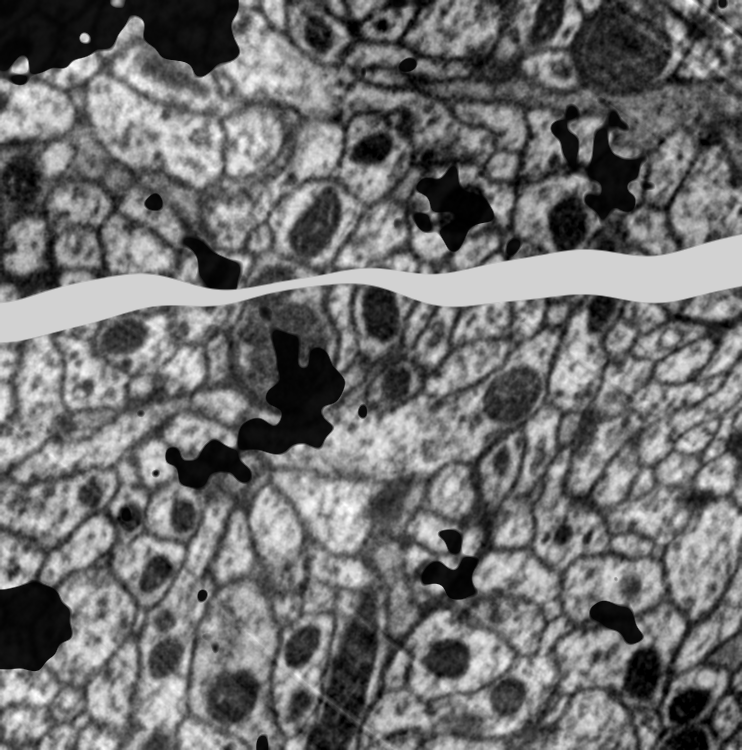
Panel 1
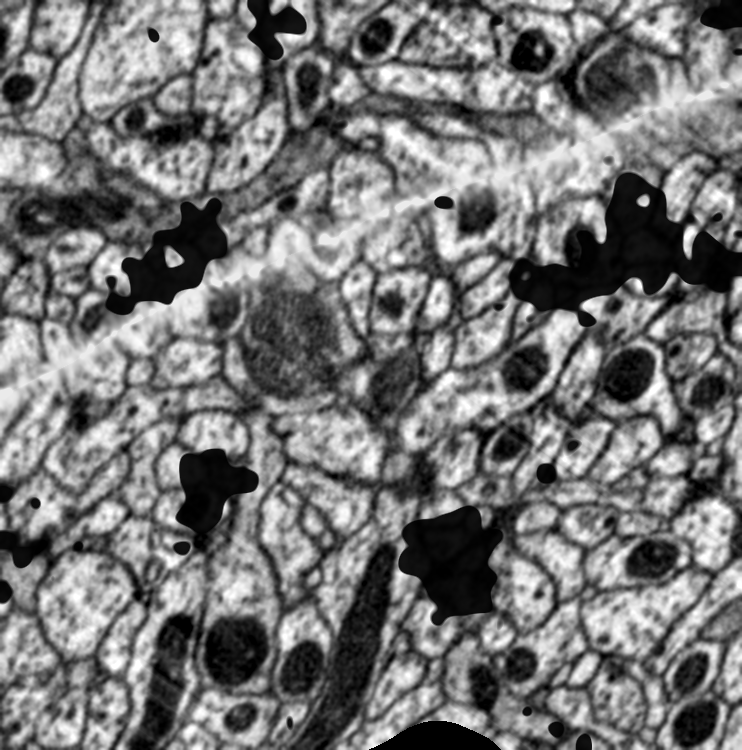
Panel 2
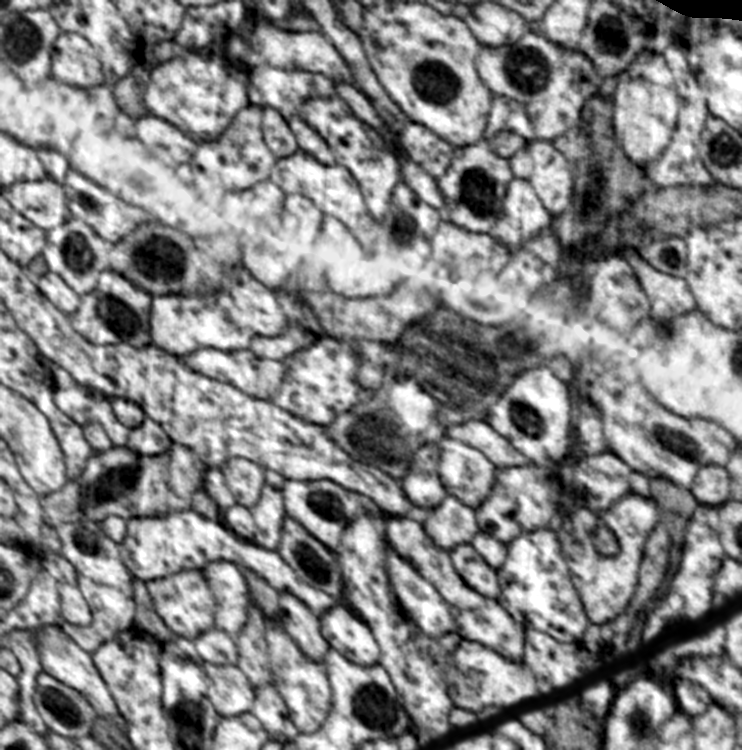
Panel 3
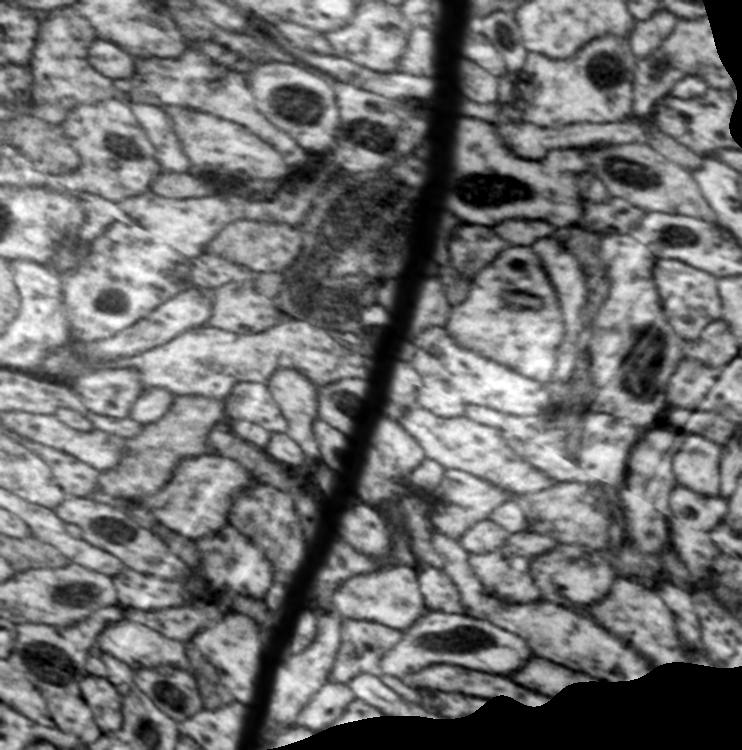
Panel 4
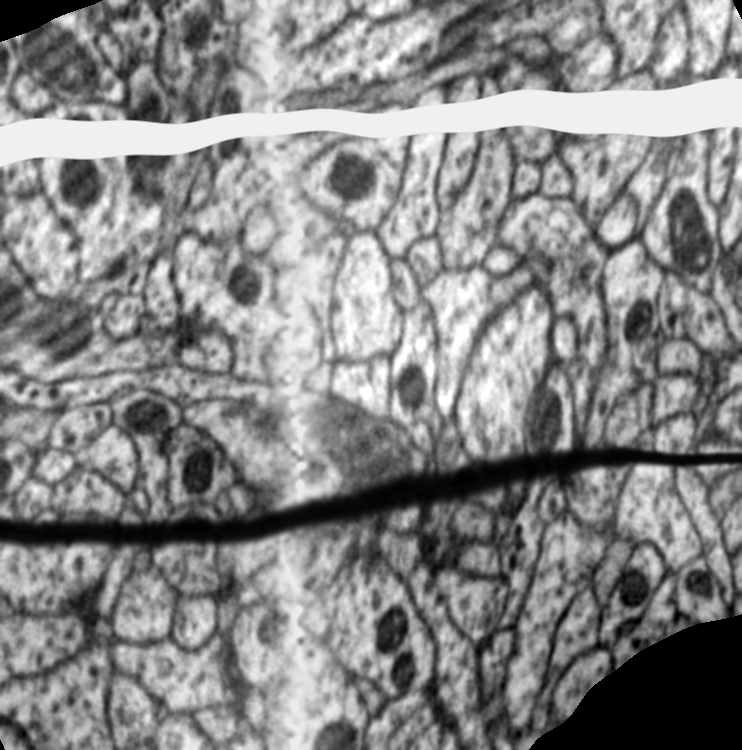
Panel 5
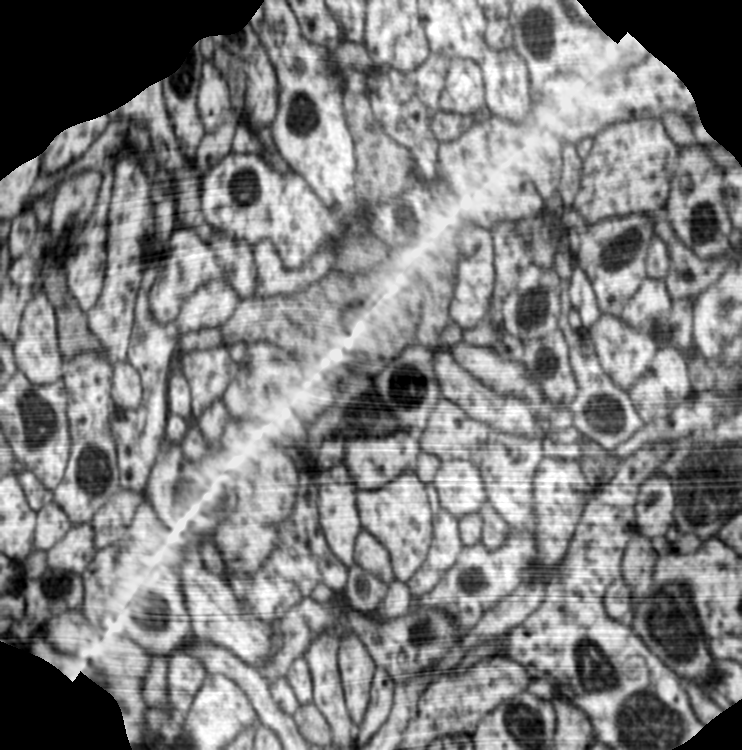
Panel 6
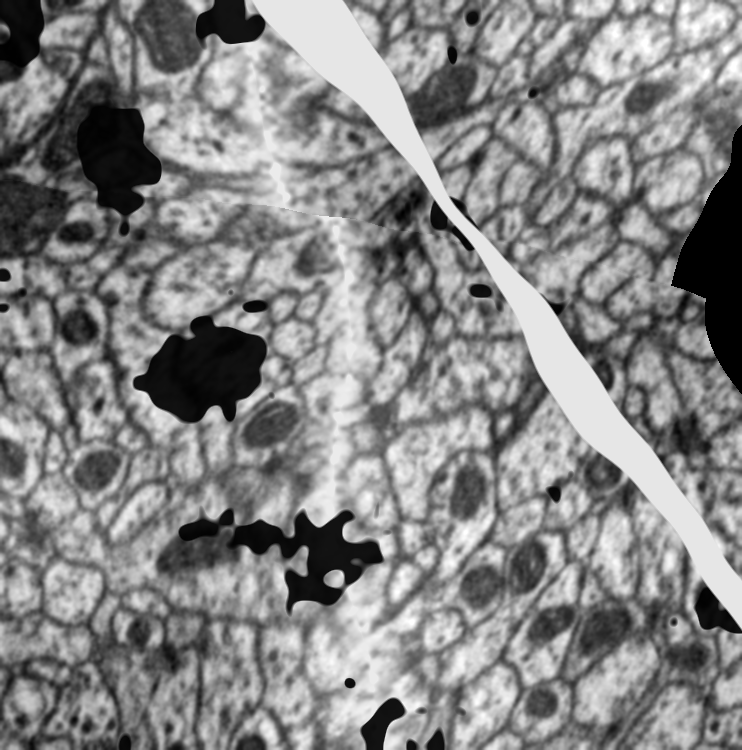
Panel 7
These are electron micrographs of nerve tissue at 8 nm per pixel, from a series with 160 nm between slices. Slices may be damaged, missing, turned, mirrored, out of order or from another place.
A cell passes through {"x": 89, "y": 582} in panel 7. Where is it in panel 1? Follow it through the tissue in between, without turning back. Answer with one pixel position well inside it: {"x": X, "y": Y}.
{"x": 98, "y": 536}

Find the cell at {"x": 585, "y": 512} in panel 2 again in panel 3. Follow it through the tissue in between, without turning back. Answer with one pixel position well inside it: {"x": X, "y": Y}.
{"x": 217, "y": 647}

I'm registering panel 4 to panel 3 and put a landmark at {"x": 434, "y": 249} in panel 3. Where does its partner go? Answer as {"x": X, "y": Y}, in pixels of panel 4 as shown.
{"x": 348, "y": 117}

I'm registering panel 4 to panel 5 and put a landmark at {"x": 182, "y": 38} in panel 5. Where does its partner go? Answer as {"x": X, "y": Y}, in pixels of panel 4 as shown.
{"x": 697, "y": 171}

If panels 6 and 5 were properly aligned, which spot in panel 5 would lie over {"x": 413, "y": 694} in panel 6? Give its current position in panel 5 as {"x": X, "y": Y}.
{"x": 393, "y": 93}

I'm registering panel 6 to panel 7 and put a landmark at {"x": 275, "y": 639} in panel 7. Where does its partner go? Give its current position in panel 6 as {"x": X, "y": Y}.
{"x": 270, "y": 289}

